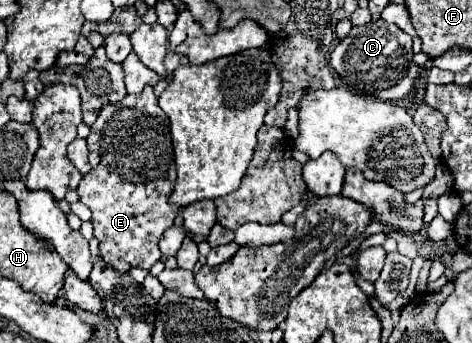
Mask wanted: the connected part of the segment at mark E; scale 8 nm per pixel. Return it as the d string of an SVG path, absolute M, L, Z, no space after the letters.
M146 86L138 96L104 106L86 142L92 170L82 178L78 196L92 210L100 254L118 272L128 272L130 266L150 270L162 256L158 248L162 232L174 224L180 212L176 204L168 202L176 180L170 122L158 106L152 86Z

